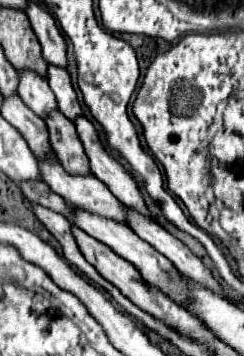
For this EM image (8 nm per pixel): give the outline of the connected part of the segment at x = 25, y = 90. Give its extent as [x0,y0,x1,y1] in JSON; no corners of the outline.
[17,69,57,117]

